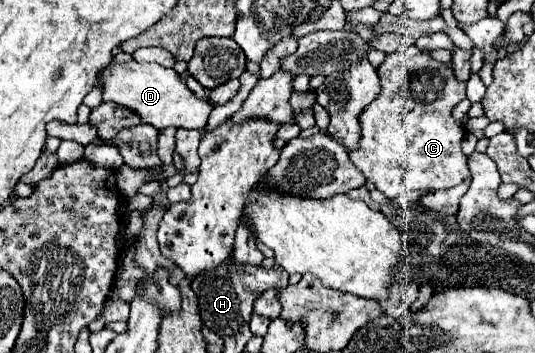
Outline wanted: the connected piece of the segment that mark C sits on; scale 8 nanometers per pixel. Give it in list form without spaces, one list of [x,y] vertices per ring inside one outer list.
[[[396,52],[388,54],[382,66],[378,68],[380,78],[380,94],[376,100],[362,112],[360,126],[362,126],[362,140],[360,150],[350,154],[354,166],[366,176],[366,180],[374,182],[380,192],[388,198],[396,198],[404,192],[412,190],[446,190],[450,186],[460,184],[470,176],[468,158],[462,154],[462,138],[464,130],[458,120],[452,118],[452,108],[466,98],[466,86],[454,76],[450,66],[442,68],[412,68],[412,66],[398,66]]]

